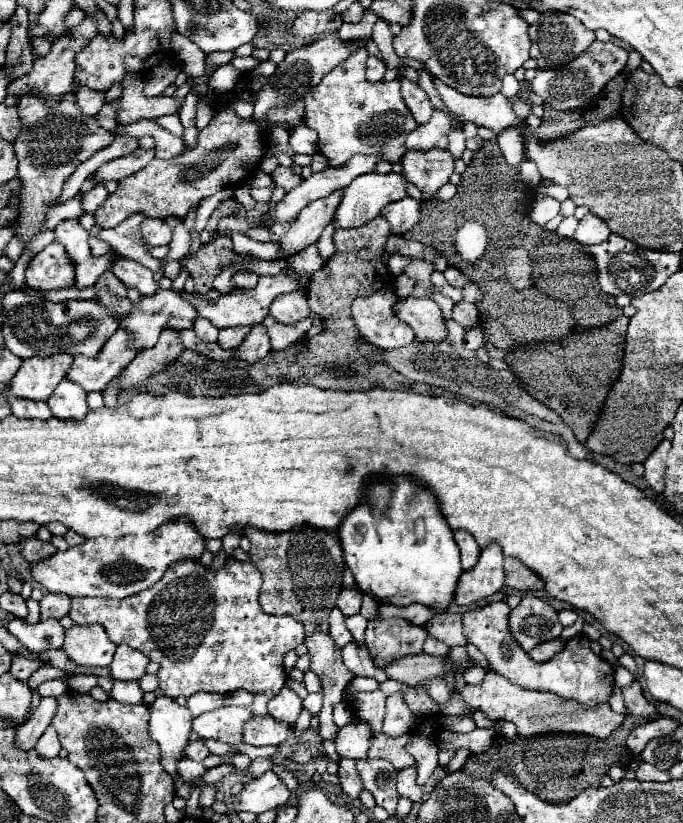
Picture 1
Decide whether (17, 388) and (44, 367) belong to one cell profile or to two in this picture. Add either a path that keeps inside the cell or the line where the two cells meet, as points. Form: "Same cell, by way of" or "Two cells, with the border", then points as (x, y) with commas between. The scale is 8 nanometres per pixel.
Same cell, by way of (31, 379)

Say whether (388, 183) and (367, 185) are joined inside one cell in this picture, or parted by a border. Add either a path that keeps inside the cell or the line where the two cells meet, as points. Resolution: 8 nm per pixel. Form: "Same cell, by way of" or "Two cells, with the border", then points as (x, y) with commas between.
Same cell, by way of (379, 190)

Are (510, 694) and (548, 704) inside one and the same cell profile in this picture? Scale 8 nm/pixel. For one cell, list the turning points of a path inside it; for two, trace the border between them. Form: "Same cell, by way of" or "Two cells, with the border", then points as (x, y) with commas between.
Same cell, by way of (529, 700)

